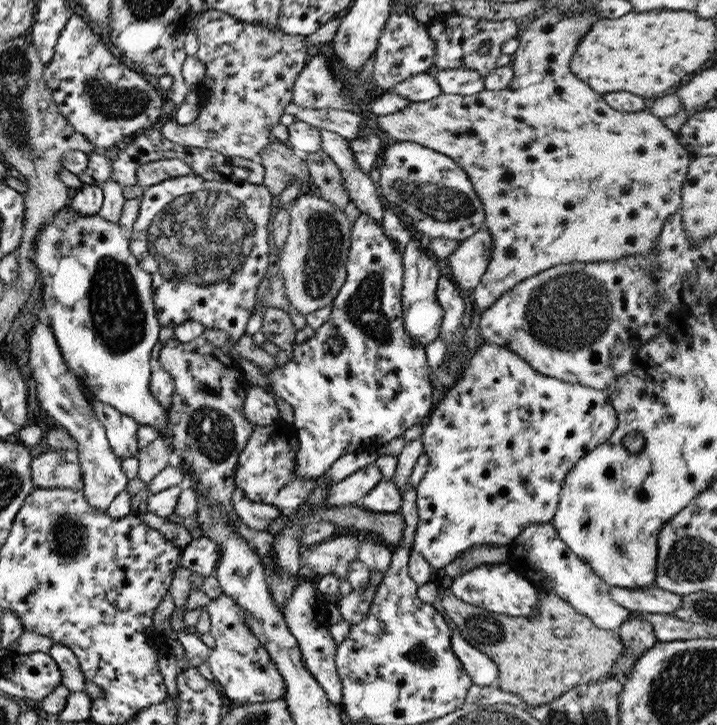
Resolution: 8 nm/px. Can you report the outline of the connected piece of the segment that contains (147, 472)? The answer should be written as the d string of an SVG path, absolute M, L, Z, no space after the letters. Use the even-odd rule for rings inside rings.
M158 436L147 446L138 449L136 454L138 460L136 477L143 483L149 483L158 472L161 472L167 466L170 453L170 446L161 436Z

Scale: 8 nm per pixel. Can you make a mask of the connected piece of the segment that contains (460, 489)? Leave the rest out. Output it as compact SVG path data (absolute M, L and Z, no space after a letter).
M484 343L424 421L419 439L427 470L414 489L416 526L411 550L432 569L443 569L468 548L505 546L527 526L551 521L565 474L583 456L583 448L587 454L609 438L615 414L606 391L543 376L519 355Z

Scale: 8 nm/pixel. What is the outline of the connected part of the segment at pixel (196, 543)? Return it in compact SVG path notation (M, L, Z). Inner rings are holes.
M202 536L180 548L179 567L187 568L202 577L214 575L213 570L220 560L220 547L215 540Z

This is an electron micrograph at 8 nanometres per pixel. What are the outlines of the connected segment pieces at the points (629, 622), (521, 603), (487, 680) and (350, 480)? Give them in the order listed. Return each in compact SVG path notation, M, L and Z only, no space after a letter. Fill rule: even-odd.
M631 615L623 622L622 626L616 630L616 634L623 640L626 648L620 656L620 662L615 672L622 676L629 672L634 661L641 656L645 650L649 650L656 643L656 638L651 626L647 622L642 622L638 617Z
M483 564L451 578L450 592L463 602L507 616L527 616L537 610L539 591L506 564Z
M455 629L450 639L451 650L467 676L471 678L471 685L491 686L491 684L496 684L497 667L486 654L467 644Z
M374 463L368 464L347 476L340 482L330 486L324 506L328 508L342 508L359 502L372 490L377 483L382 481L381 472Z

